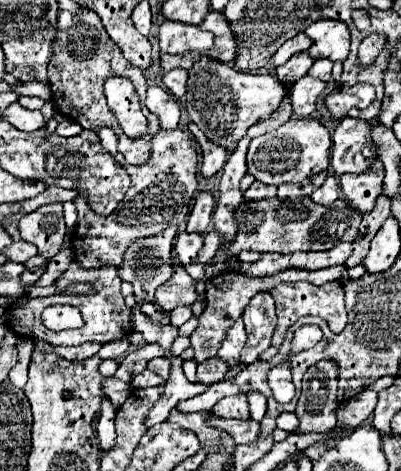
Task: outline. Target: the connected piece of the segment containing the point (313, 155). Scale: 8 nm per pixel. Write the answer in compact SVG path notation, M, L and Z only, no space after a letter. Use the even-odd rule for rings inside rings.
M291 118L275 132L253 138L247 150L247 172L263 182L279 186L283 182L301 182L329 168L331 134L315 118Z

